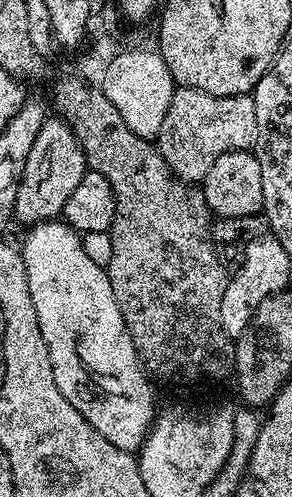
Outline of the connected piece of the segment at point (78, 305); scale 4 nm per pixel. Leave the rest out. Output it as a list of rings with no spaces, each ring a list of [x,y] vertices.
[[[57,219],[48,220],[33,225],[27,232],[30,233],[27,234],[26,241],[20,244],[20,251],[24,258],[24,270],[28,274],[28,290],[32,293],[32,304],[36,306],[36,316],[40,318],[40,332],[44,334],[44,346],[48,346],[48,358],[52,358],[52,378],[56,378],[56,386],[60,386],[60,394],[64,394],[64,398],[68,398],[68,402],[72,402],[72,406],[76,406],[80,415],[104,438],[108,438],[108,442],[112,442],[112,446],[125,452],[137,453],[146,443],[146,434],[156,419],[154,392],[150,389],[149,382],[151,383],[151,381],[139,361],[136,346],[132,342],[124,318],[120,314],[120,306],[116,306],[116,294],[112,294],[112,286],[110,279],[106,276],[105,267],[92,262],[92,258],[88,258],[88,254],[82,249],[82,236],[65,222],[59,222]]]

